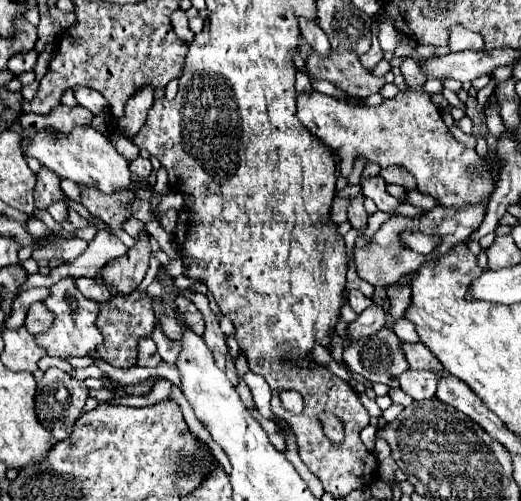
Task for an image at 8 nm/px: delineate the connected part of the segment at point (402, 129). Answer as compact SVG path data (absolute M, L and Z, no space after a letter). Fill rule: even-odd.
M406 58L400 64L400 70L414 92L386 98L380 106L352 106L316 90L298 92L298 118L318 140L338 152L342 176L350 176L358 156L366 156L382 168L404 166L418 180L418 190L434 196L442 206L468 208L490 200L496 180L488 172L472 172L474 168L486 168L486 162L476 150L466 148L450 134L438 106L432 104L430 94L424 90L426 78L422 78L418 62Z

